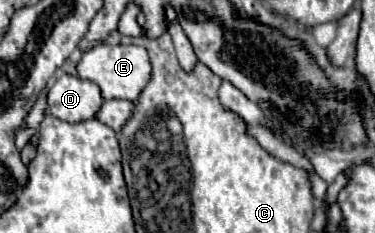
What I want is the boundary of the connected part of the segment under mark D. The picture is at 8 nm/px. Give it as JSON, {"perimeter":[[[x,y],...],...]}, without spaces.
{"perimeter":[[[59,76],[49,88],[49,110],[59,120],[71,124],[85,122],[97,116],[101,110],[101,90],[95,82],[81,80],[77,76]]]}

